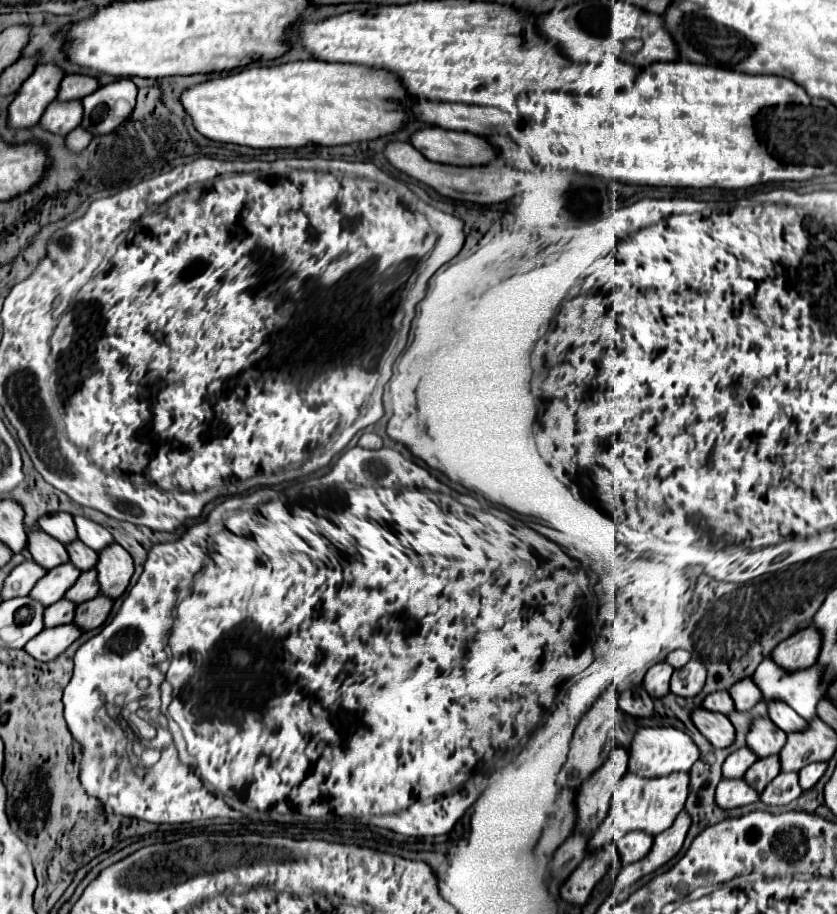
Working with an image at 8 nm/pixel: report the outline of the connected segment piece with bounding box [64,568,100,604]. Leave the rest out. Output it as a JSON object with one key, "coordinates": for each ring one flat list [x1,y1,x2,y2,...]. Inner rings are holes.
{"coordinates":[[86,570,80,574,80,578,76,580,76,584,66,592,64,598,72,600,74,604,82,604,86,600,92,600,98,596,100,592,100,584,98,584,98,578,96,578,96,570]]}

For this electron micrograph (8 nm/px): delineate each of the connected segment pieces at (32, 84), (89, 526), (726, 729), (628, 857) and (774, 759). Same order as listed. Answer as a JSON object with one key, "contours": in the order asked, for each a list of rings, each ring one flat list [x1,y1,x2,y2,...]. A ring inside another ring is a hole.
{"contours":[[[52,62,40,64,34,74,20,86,16,98,8,108,8,122,12,128,28,128,38,124,46,106,58,96,58,86,64,70]],[[74,516,74,524,76,524,78,540,82,540,88,548,92,548,96,552,100,552,102,548,106,548,114,542,112,534,104,526,100,526,84,516]],[[696,708,692,712,692,720,696,724,696,728,708,738,710,744,714,744,716,748,726,748,734,742,734,726,728,720,726,714,720,712,712,712,706,708]],[[630,832,626,834,622,840,618,840,618,850,620,850,620,866,624,864,632,864,642,860,642,856,646,856,652,848,654,838,648,836,646,832]],[[768,756,762,760,756,760,756,764,752,764,748,768,748,772,744,774,744,780,756,788,758,792,762,792,766,788,766,784,776,778,780,774,780,758,778,756]]]}

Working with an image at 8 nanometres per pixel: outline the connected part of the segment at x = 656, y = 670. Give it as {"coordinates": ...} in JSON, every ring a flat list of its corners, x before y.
{"coordinates":[[660,662,656,666,652,666,648,672,646,672,646,678,644,678,644,688,646,692,656,698,656,696,664,696,670,692,670,676,672,676,674,668,668,664,668,662]]}

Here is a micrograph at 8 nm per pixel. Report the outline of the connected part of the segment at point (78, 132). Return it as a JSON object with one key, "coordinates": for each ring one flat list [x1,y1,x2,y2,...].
{"coordinates":[[78,126,76,130,72,130,72,132,68,134,66,144,68,144,70,150,80,152,80,150,84,150,84,148,90,144,90,140,92,140,92,134,90,134,88,130,84,130,82,126]]}

